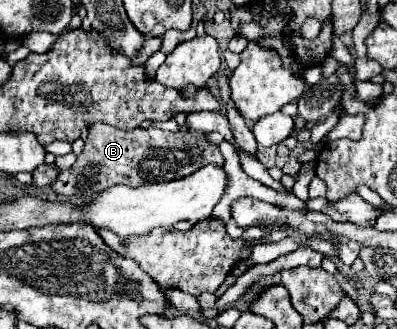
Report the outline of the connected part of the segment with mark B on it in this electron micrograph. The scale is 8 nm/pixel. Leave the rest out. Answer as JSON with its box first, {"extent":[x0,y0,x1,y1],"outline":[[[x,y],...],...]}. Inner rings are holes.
{"extent":[52,122,222,200],"outline":[[[96,122],[90,128],[82,154],[76,158],[74,166],[60,172],[52,182],[52,190],[60,196],[74,200],[92,200],[102,190],[126,184],[144,186],[154,182],[168,182],[184,178],[206,164],[222,164],[222,154],[216,144],[210,144],[206,134],[200,130],[190,132],[164,132],[158,128],[134,128],[118,130],[108,124]]]}

